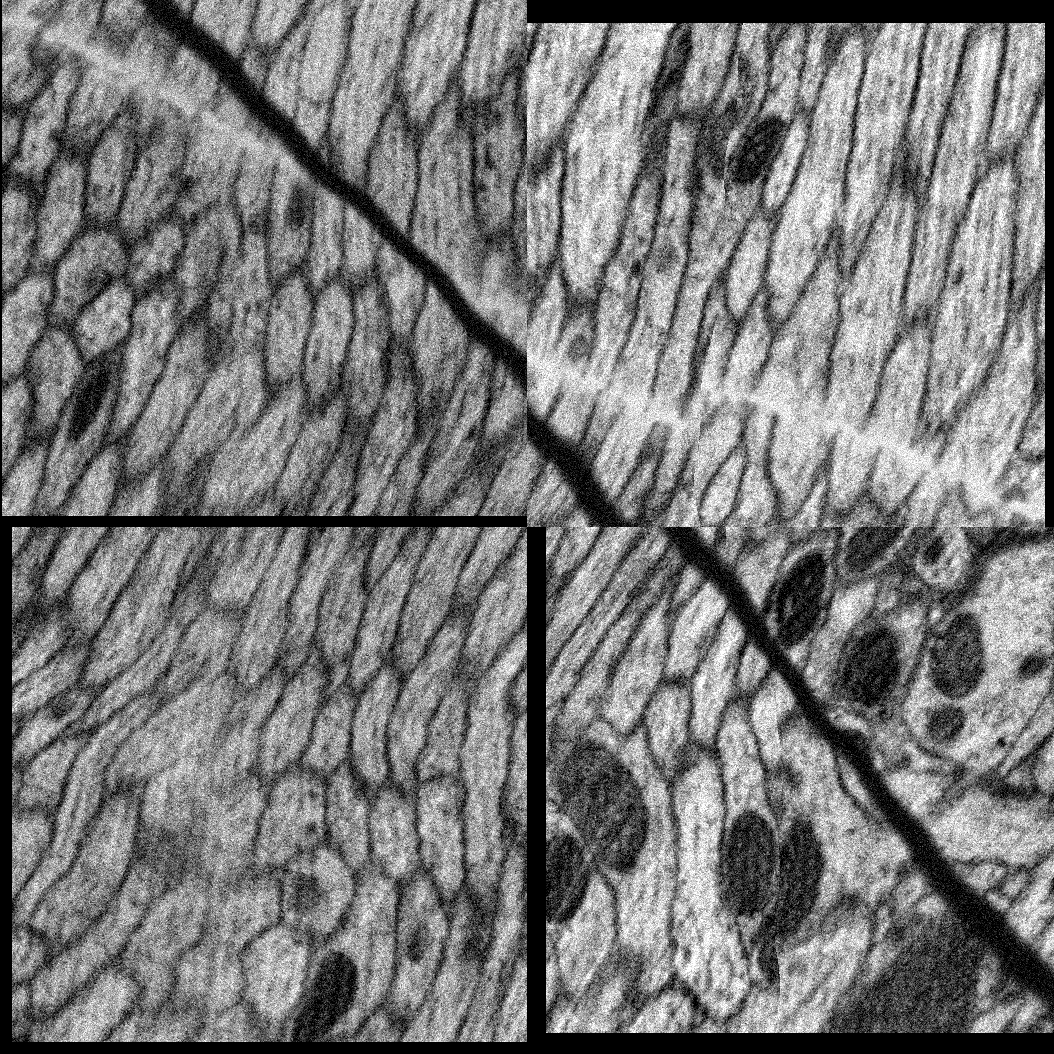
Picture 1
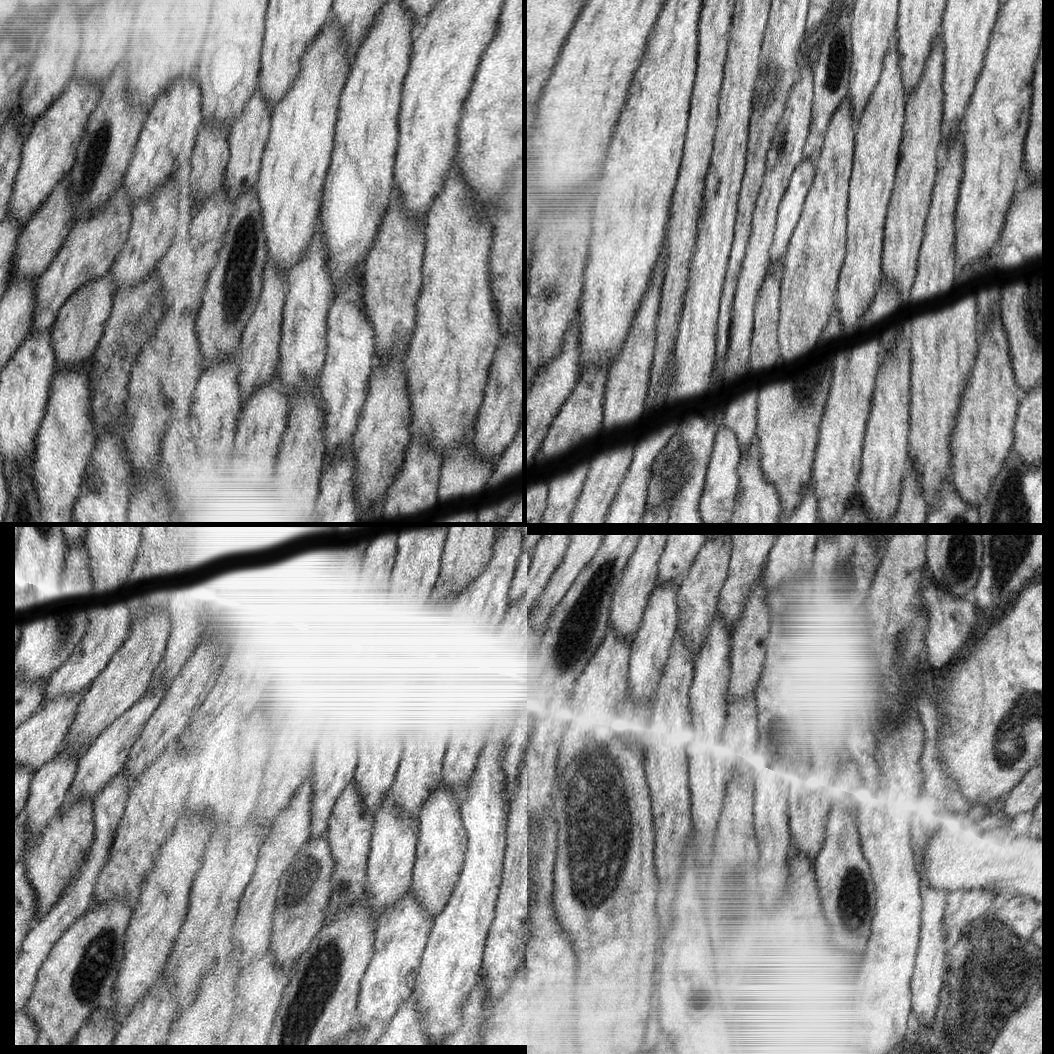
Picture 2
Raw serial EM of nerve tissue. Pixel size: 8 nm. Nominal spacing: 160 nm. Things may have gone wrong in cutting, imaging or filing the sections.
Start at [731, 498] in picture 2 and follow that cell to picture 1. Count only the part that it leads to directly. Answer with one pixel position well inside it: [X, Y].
[721, 499]

